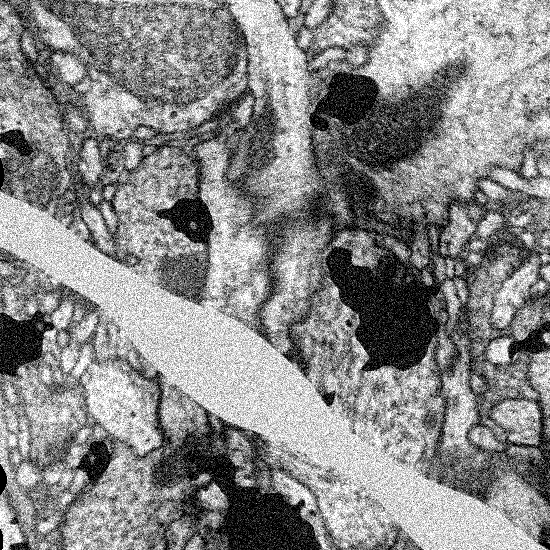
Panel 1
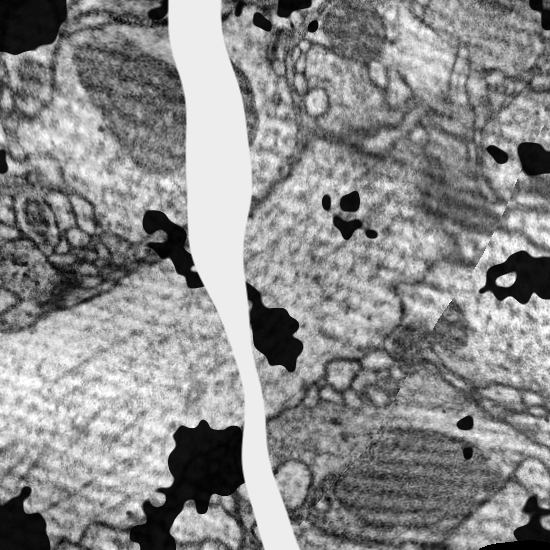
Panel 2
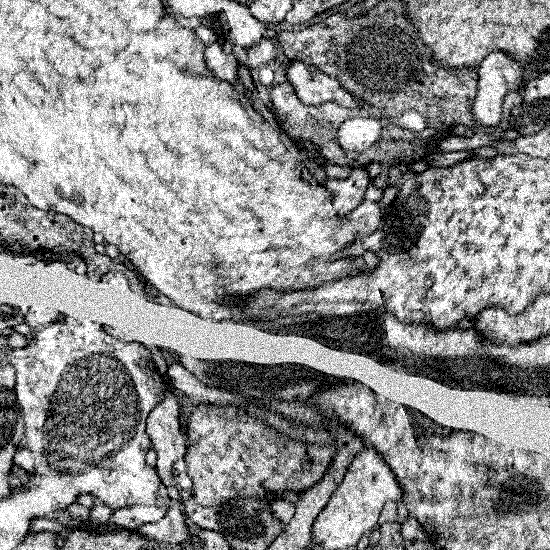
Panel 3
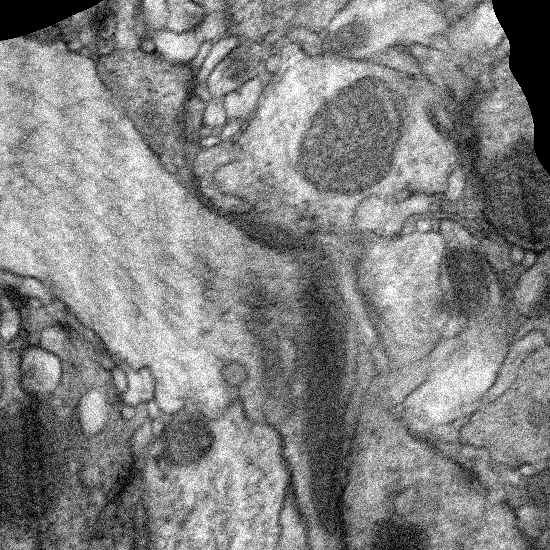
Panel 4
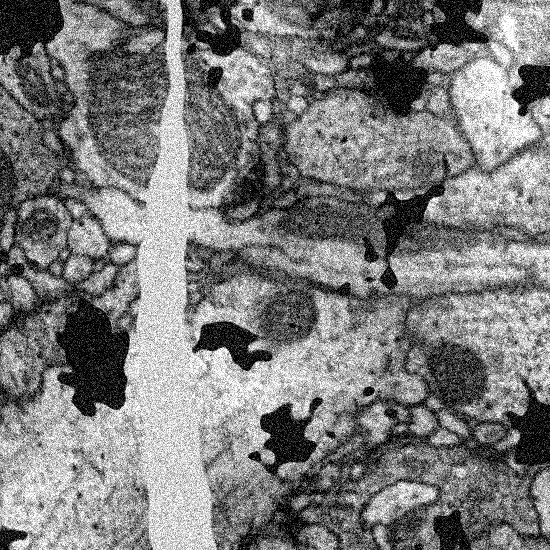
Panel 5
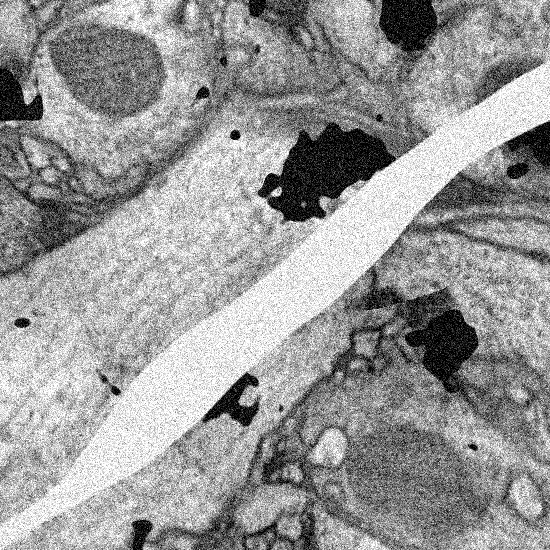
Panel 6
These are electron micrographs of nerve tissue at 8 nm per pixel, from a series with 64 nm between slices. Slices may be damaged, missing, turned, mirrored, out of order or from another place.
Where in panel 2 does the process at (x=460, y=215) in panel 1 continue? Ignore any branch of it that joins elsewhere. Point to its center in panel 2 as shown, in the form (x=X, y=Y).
(x=340, y=373)

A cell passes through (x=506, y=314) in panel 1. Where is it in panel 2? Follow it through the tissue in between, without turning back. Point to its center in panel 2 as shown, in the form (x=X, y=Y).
(x=288, y=487)

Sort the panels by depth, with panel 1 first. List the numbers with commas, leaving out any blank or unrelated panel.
1, 5, 3, 4, 6, 2

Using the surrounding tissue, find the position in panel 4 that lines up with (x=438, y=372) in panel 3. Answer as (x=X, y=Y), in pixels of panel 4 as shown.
(x=325, y=466)

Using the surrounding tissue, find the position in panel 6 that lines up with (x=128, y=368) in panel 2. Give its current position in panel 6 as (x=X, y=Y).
(x=152, y=300)

